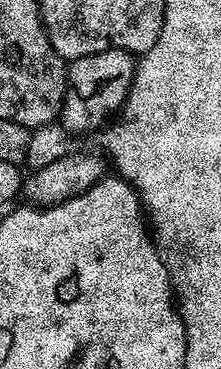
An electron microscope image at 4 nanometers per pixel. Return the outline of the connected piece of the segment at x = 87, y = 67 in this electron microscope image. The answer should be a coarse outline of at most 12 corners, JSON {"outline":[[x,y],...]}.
{"outline":[[134,55],[72,59],[60,125],[104,127],[125,103]]}

